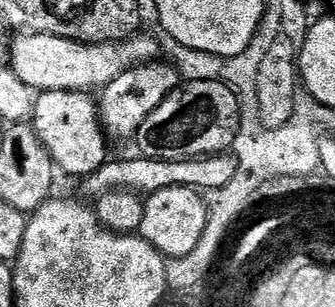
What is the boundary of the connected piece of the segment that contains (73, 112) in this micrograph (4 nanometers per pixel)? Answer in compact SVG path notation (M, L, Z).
M46 92L33 104L32 126L55 166L75 179L96 171L108 159L107 138L101 125L97 102L87 92Z

